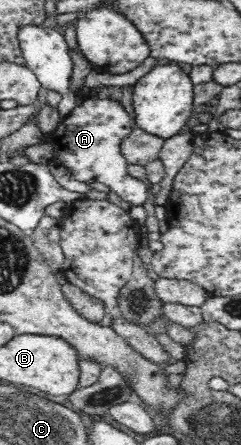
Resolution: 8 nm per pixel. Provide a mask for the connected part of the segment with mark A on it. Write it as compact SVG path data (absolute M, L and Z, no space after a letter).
M90 94L64 116L53 132L43 133L41 142L53 145L54 155L50 162L64 166L75 180L86 184L98 181L109 186L124 202L141 206L149 197L146 185L128 172L129 162L121 151L122 142L132 130L130 114L118 99Z

